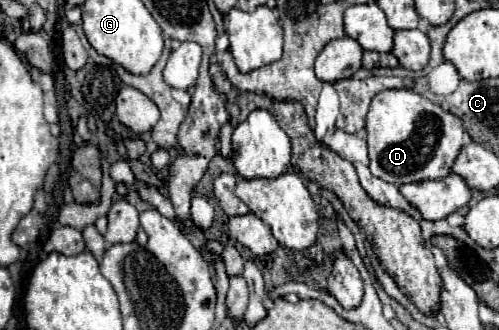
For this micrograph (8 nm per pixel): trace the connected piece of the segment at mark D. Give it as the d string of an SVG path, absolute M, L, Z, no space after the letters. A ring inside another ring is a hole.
M401 88L379 92L367 112L367 144L371 174L393 184L437 180L451 172L457 152L463 146L463 122L421 94Z

